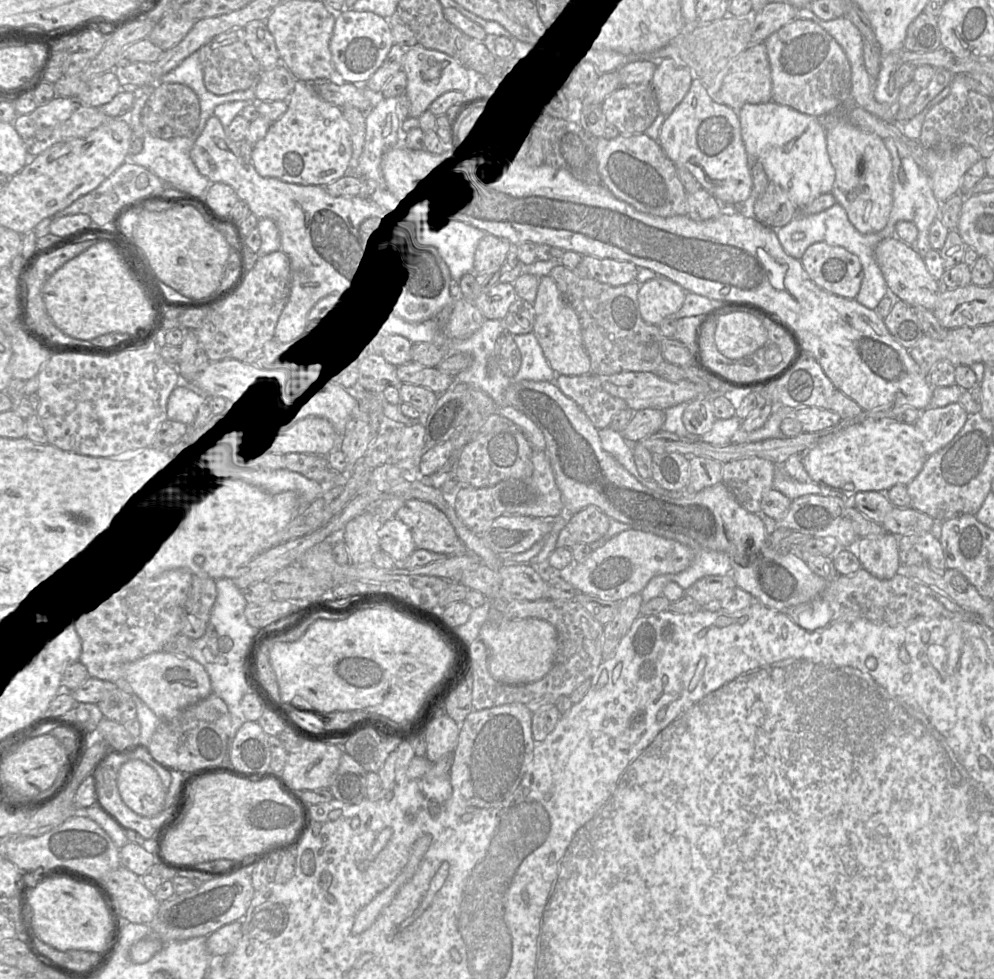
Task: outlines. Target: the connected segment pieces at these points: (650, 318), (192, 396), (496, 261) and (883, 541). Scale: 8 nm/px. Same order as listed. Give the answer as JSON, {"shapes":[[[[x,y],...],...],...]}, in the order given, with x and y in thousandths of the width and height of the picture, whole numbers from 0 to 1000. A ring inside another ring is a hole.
{"shapes":[[[[663,281],[645,290],[642,311],[647,327],[662,333],[669,325],[684,317],[690,300],[686,292]]],[[[182,391],[171,403],[168,414],[170,429],[194,433],[207,403]]],[[[488,240],[480,250],[476,261],[474,279],[477,283],[486,280],[500,279],[510,258],[514,255],[514,248],[506,243]]],[[[890,544],[863,551],[860,554],[860,567],[863,568],[867,580],[884,591],[895,591],[905,585],[902,550],[896,544]]]]}

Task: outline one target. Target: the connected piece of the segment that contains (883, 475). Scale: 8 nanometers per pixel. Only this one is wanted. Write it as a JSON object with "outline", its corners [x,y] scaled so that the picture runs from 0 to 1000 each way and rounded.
{"outline":[[[890,427],[869,429],[843,441],[834,449],[810,462],[808,476],[818,493],[833,499],[834,507],[846,507],[850,511],[856,511],[864,503],[893,502],[903,494],[912,496],[926,483],[933,467],[926,442],[920,433]]]}

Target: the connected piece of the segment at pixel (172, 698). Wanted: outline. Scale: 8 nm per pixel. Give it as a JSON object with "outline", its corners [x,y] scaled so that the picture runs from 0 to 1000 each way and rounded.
{"outline":[[[159,665],[124,680],[124,693],[161,734],[173,734],[188,722],[213,708],[212,695],[205,680],[192,671]]]}

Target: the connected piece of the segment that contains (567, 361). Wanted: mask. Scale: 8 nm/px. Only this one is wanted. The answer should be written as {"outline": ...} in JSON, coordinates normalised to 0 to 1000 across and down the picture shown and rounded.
{"outline":[[[552,281],[542,284],[536,315],[538,318],[536,341],[559,383],[584,384],[595,381],[595,370],[588,353],[582,324]]]}

